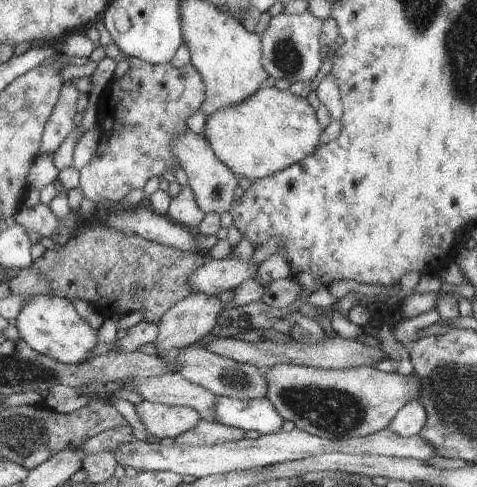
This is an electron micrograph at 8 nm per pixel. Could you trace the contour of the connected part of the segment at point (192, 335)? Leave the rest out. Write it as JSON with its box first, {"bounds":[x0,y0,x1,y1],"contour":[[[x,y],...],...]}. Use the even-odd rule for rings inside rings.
{"bounds":[153,293,224,355],"contour":[[[191,293],[183,300],[175,303],[163,314],[157,324],[159,334],[153,342],[156,355],[165,354],[173,349],[180,350],[192,345],[194,342],[198,342],[198,340],[202,340],[216,326],[220,312],[224,312],[224,304],[215,295]]]}

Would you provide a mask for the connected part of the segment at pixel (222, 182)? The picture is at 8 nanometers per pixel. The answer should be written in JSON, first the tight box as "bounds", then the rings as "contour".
{"bounds":[171,128,239,215],"contour":[[[188,128],[174,140],[171,150],[178,158],[181,168],[186,171],[189,188],[193,191],[200,209],[205,214],[216,212],[216,214],[221,215],[228,212],[232,208],[232,202],[236,199],[234,190],[239,186],[238,176],[232,173],[232,170],[229,170],[228,166],[216,157],[207,140]]]}

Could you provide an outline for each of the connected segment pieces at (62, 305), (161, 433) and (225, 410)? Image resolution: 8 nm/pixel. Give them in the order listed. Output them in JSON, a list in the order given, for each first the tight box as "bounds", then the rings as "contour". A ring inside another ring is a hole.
[{"bounds":[15,295,99,365],"contour":[[[39,295],[24,304],[15,326],[21,338],[35,352],[68,365],[84,362],[99,345],[98,332],[78,312],[72,302],[54,295]]]},{"bounds":[135,402,201,438],"contour":[[[148,402],[135,404],[136,414],[144,425],[142,430],[156,438],[175,438],[179,434],[194,428],[200,422],[201,415],[192,407],[163,405]]]},{"bounds":[214,396,284,434],"contour":[[[227,396],[216,398],[214,422],[240,430],[256,430],[258,434],[274,433],[284,424],[284,418],[278,412],[268,397],[260,400],[236,400]]]}]

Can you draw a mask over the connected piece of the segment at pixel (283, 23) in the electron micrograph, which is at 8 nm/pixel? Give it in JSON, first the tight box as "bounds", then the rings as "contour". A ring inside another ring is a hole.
{"bounds":[261,12,324,82],"contour":[[[286,12],[272,17],[261,36],[261,60],[266,73],[276,80],[311,82],[323,63],[319,42],[324,23],[311,12],[290,15]]]}

